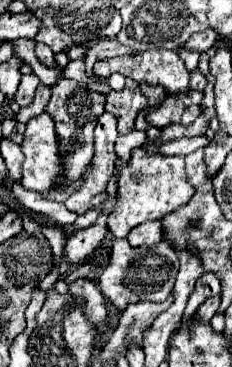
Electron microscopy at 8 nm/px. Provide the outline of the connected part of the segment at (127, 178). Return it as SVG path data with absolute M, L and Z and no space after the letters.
M134 148L132 156L126 164L116 164L120 170L118 180L118 202L114 212L108 218L108 228L114 238L126 238L126 234L148 220L160 220L166 214L184 206L190 196L194 196L194 188L186 180L184 156L148 156L142 148Z

